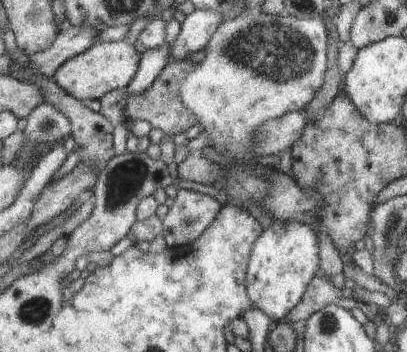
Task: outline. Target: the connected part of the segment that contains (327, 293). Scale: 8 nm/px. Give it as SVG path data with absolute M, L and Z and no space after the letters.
M317 274L308 283L300 304L288 313L286 322L292 324L299 320L307 320L325 306L336 304L340 298L341 289L335 286L328 276Z

